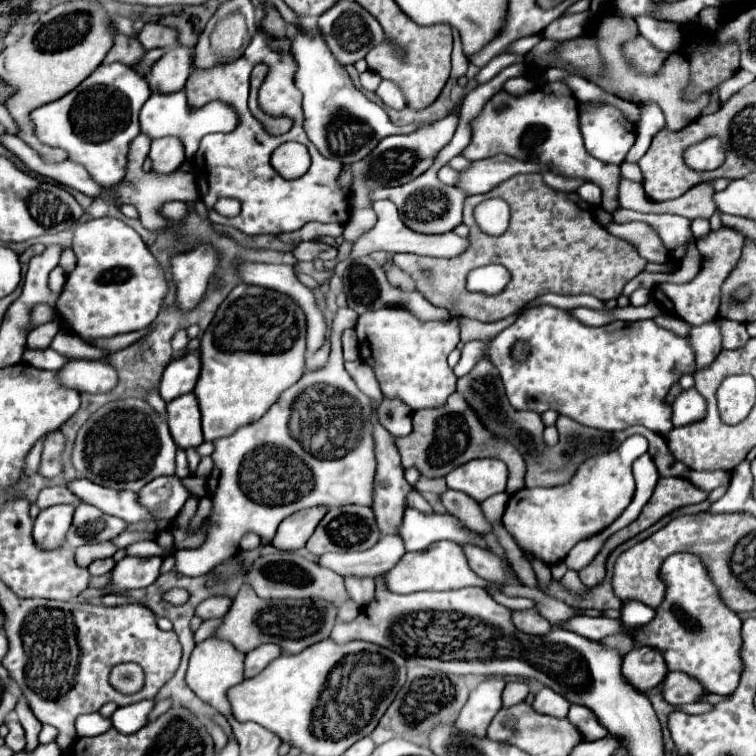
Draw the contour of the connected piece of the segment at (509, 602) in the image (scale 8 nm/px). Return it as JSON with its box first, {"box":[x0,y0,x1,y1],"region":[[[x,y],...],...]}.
{"box":[487,587,536,611],"region":[[[490,587],[487,588],[487,591],[493,597],[493,599],[495,599],[495,601],[509,608],[511,611],[536,607],[536,603],[529,598],[509,597],[505,595],[501,591],[501,587]]]}

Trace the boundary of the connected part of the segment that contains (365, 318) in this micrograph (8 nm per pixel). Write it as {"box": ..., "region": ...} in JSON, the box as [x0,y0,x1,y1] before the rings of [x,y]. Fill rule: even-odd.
{"box":[355,307,459,409],"region":[[[385,307],[363,313],[355,325],[355,331],[359,337],[361,361],[373,369],[383,397],[413,395],[413,409],[433,409],[443,407],[445,399],[455,393],[457,375],[447,365],[447,355],[459,343],[459,325],[455,317],[445,323],[421,323],[407,309]],[[407,387],[411,387],[411,391],[407,391]]]}

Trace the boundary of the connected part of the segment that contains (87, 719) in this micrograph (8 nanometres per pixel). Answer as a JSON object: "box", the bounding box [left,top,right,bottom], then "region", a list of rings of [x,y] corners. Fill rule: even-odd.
{"box":[77,713,111,737],"region":[[[101,713],[81,715],[77,717],[77,735],[79,737],[95,737],[111,729],[111,719],[103,717]]]}

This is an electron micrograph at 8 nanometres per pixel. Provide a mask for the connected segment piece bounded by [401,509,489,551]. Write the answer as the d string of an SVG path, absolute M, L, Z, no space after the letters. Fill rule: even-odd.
M409 509L405 511L405 519L401 525L401 539L405 541L407 551L423 551L431 543L441 539L449 539L455 543L471 543L489 549L481 535L471 535L463 527L465 525L461 525L461 521L451 515L425 515L417 509Z

